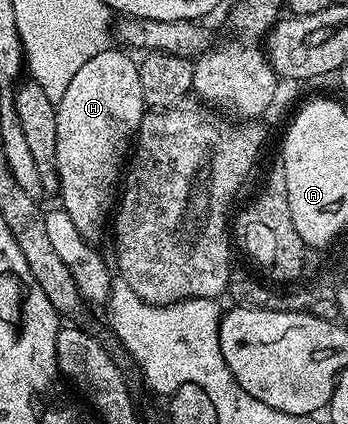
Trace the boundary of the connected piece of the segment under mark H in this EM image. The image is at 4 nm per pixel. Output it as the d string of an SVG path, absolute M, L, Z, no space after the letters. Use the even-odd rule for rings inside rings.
M108 47L89 63L83 64L73 75L69 87L55 106L57 115L57 171L59 172L58 200L61 207L73 219L77 231L88 239L95 236L103 229L103 224L108 224L109 214L117 201L117 190L121 185L121 174L125 169L125 162L129 157L129 146L135 140L135 133L145 112L143 92L141 91L141 75L136 58L131 58L130 52L119 47Z

